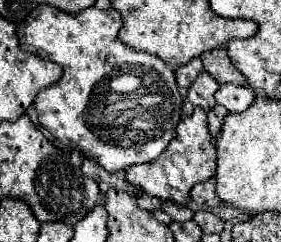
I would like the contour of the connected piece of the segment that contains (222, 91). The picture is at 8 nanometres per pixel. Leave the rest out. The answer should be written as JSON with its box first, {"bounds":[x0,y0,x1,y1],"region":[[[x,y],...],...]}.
{"bounds":[215,85,255,113],"region":[[[221,85],[215,99],[217,99],[217,105],[223,105],[229,113],[239,113],[239,111],[245,111],[253,103],[255,93],[249,87]]]}

